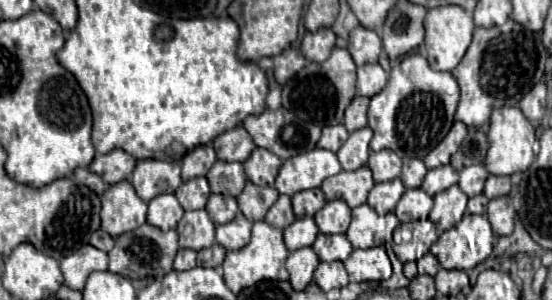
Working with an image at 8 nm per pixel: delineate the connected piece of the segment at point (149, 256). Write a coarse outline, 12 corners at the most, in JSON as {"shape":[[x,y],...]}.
{"shape":[[144,224],[116,238],[108,270],[156,278],[172,270],[176,230]]}

